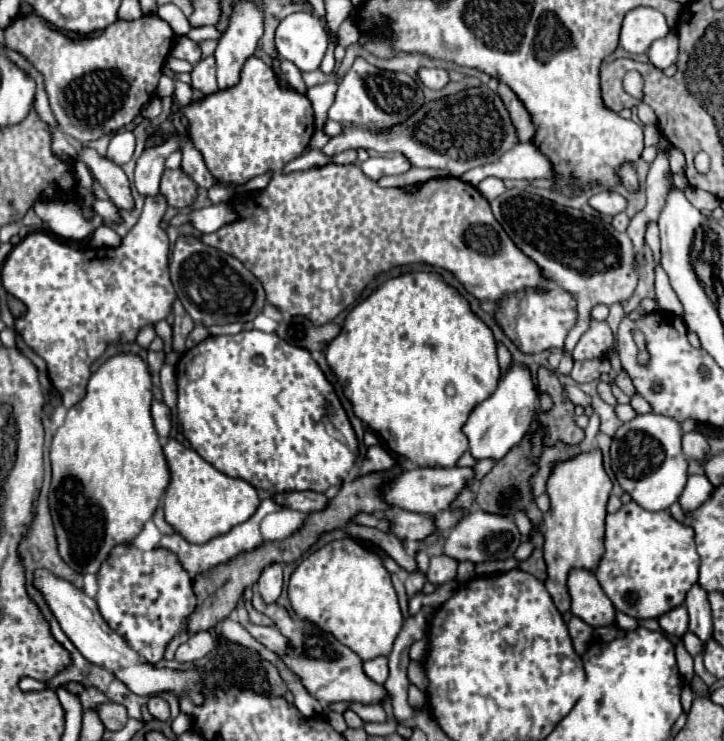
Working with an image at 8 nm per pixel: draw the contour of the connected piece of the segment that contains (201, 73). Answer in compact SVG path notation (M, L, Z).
M212 57L202 59L192 69L192 85L200 89L204 95L212 95L218 91L216 85L216 61Z

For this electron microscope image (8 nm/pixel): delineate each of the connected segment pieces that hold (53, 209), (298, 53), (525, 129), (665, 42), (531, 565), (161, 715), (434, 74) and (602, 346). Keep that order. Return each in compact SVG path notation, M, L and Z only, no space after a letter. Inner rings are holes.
M38 201L34 205L36 215L62 239L82 241L90 239L94 231L103 224L102 218L95 215L91 220L82 217L80 207L74 201Z
M298 11L280 21L274 37L282 59L292 61L300 71L316 71L328 47L328 37L318 17Z
M504 83L498 85L498 95L502 97L506 109L510 111L510 117L512 117L516 129L518 129L518 139L520 139L522 143L532 141L532 139L534 139L534 133L536 133L536 127L534 127L534 123L532 123L532 119L530 119L530 113L528 113L526 107L524 107L524 103L522 103L522 101L518 99L518 95L516 95L510 87L506 87Z
M668 33L666 37L658 39L650 47L650 63L658 69L668 69L678 61L678 37L676 33Z
M532 553L528 561L520 563L520 569L528 571L530 575L534 575L540 581L546 581L546 563L544 563L542 553Z
M150 697L148 701L148 711L154 719L160 719L160 721L168 721L170 719L170 709L168 709L168 703L162 699L162 697Z
M420 69L418 77L420 77L420 81L422 81L426 87L430 87L430 89L434 89L434 91L442 89L442 87L450 81L448 71L444 71L444 69Z
M592 321L590 329L580 337L576 349L574 349L574 359L604 359L614 343L614 335L608 327L608 323Z

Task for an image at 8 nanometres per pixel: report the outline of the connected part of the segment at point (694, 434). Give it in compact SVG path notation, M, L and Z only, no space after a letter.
M690 431L682 435L682 451L688 459L696 459L696 461L704 461L706 453L708 453L708 443L706 437L700 431Z

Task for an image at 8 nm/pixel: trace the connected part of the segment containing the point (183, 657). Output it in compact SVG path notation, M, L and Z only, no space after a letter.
M198 631L184 645L178 647L176 661L178 663L194 663L198 659L204 659L212 649L214 649L214 637L208 631Z

